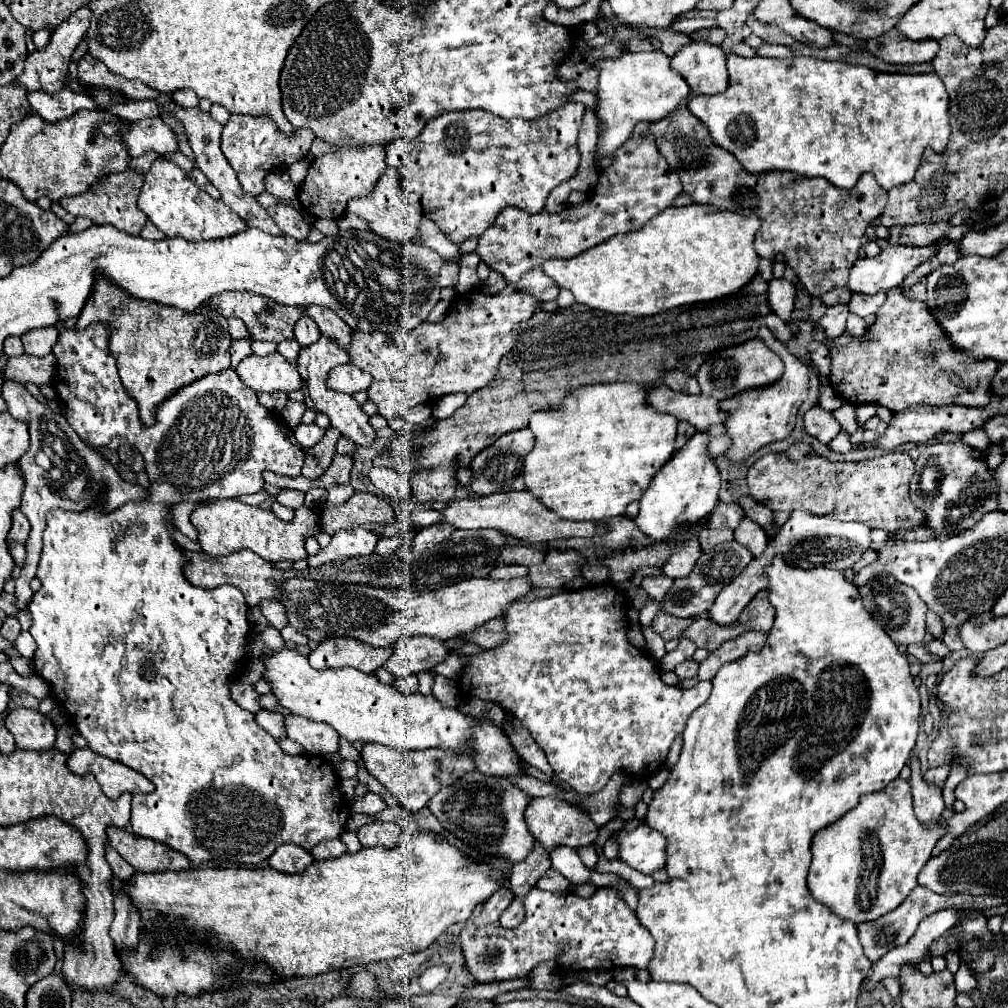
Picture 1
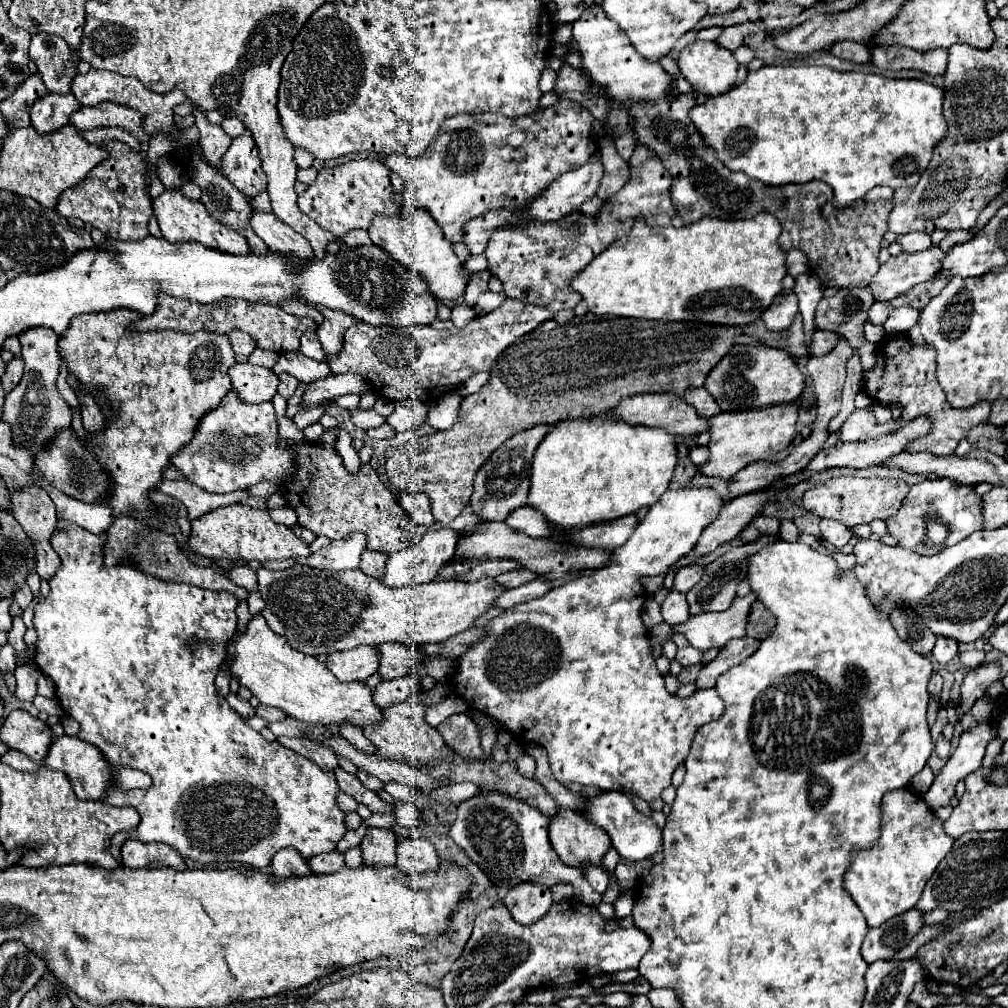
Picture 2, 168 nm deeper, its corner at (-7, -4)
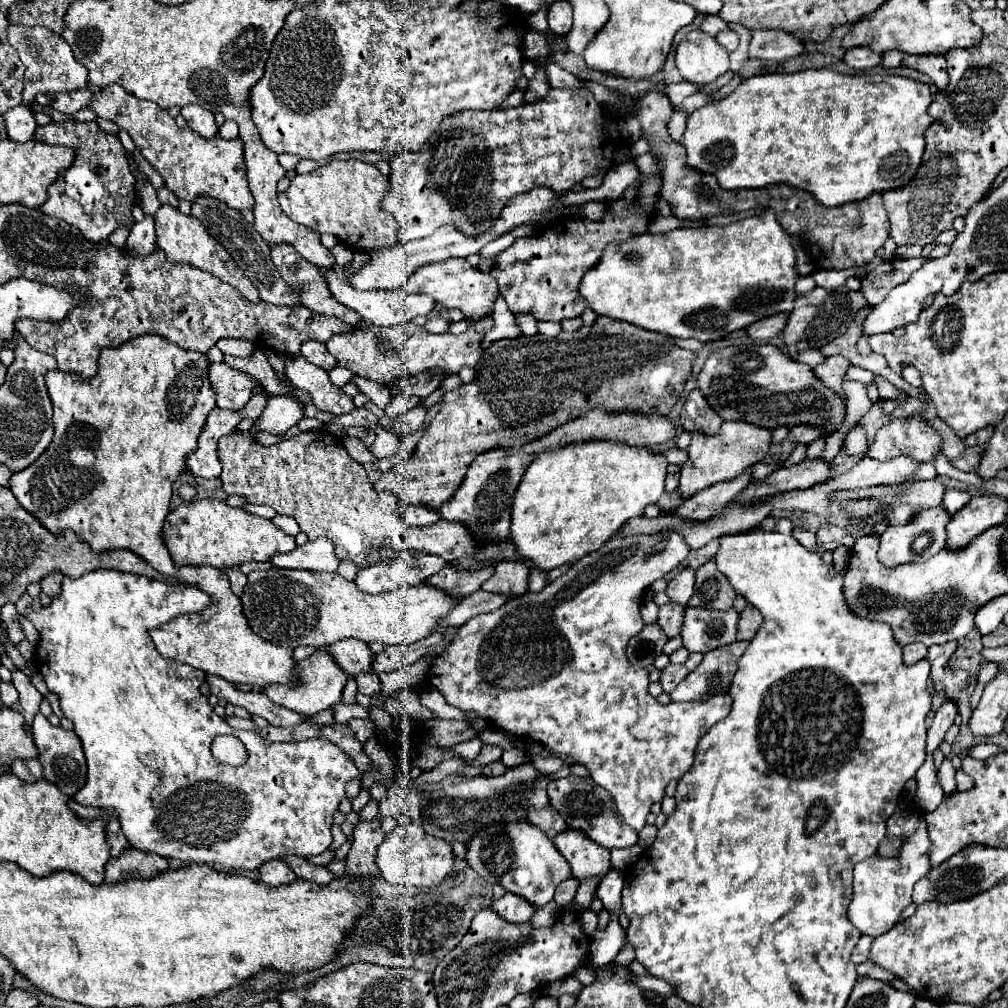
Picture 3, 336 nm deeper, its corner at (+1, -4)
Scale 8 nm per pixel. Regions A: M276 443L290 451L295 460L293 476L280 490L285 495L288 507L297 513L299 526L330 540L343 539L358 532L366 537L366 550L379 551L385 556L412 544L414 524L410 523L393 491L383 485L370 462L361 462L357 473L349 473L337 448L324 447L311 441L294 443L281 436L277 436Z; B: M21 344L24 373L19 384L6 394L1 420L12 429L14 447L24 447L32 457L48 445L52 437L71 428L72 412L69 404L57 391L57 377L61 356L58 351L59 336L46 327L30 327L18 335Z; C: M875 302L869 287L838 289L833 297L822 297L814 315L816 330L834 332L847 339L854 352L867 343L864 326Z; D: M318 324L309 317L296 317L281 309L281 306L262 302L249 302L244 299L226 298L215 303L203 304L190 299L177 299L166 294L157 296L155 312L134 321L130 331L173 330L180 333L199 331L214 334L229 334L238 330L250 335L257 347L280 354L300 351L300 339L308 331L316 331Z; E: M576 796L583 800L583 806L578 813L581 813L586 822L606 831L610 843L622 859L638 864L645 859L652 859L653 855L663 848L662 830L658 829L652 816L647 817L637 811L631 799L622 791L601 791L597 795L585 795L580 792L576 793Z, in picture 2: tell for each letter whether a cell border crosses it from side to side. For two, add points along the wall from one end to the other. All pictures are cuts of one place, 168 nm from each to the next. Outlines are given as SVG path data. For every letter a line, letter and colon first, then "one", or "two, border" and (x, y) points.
A: one
B: one
C: one
D: one
E: one

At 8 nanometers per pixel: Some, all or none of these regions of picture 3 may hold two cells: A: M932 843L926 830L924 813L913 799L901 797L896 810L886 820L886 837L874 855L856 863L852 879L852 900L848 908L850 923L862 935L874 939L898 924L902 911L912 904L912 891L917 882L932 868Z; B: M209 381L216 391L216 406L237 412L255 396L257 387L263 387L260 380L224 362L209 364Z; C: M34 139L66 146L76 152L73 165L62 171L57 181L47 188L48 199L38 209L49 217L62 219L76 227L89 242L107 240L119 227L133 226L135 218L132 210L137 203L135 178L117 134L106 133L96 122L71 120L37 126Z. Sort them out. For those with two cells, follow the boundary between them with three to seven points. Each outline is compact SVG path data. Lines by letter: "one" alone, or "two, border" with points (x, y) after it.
A: two, border (886, 836), (900, 835), (902, 837), (899, 851), (894, 855), (881, 855), (875, 852)
B: one
C: one

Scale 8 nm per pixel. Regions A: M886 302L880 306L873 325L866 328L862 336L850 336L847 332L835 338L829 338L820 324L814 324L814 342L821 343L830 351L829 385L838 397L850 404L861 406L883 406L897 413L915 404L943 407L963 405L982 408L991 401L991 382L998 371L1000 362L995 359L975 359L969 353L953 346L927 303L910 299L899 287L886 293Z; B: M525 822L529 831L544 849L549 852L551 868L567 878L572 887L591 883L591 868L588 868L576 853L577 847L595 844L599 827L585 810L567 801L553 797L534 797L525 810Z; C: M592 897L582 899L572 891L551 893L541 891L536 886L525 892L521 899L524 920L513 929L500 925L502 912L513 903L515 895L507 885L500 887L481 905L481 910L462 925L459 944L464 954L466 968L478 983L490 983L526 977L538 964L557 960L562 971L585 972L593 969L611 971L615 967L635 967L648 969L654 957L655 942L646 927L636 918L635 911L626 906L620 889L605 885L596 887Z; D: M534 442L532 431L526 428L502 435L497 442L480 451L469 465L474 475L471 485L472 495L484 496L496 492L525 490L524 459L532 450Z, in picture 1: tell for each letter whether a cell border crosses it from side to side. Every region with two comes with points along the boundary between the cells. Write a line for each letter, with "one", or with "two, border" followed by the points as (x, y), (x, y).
A: one
B: two, border (575, 849), (566, 844), (557, 844), (548, 851)
C: one
D: one

